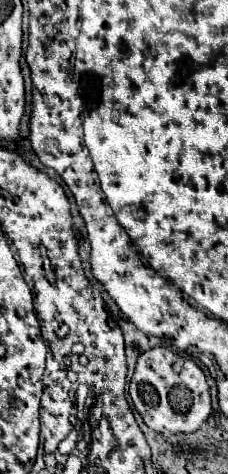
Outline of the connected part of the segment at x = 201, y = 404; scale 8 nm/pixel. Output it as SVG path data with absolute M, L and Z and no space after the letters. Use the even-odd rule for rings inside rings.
M162 346L140 354L134 376L130 380L130 398L144 424L156 432L196 432L212 412L204 372L190 358L182 358L180 354Z

